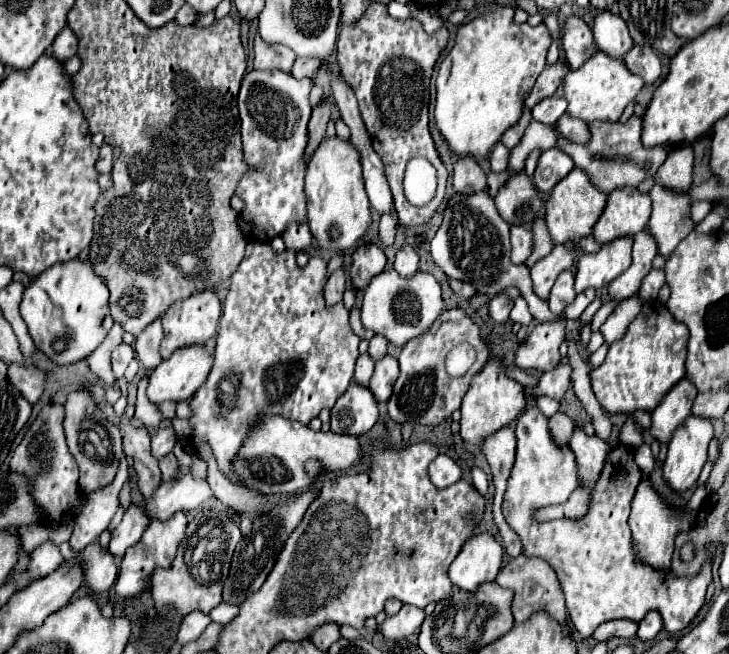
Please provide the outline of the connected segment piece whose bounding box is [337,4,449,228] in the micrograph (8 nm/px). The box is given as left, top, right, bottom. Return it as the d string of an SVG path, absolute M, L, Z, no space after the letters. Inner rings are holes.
M371 4L363 18L355 26L345 26L339 32L337 40L337 62L343 80L349 88L353 88L361 116L367 124L367 130L373 138L373 146L379 152L387 180L395 198L395 206L399 212L401 226L419 226L425 224L439 208L445 198L445 182L447 168L441 162L431 132L429 132L429 82L433 74L433 66L441 52L449 42L449 30L441 28L435 34L427 34L419 20L397 20L387 14L385 4ZM415 158L427 158L439 174L437 196L431 204L419 208L409 204L403 194L403 172L405 164Z

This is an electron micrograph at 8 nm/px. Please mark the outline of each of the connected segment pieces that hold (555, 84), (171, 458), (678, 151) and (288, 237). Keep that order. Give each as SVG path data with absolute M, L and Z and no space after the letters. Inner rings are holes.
M559 60L557 64L553 64L553 66L547 66L547 68L541 72L541 76L537 78L537 84L533 86L531 94L527 96L525 106L531 108L531 106L535 106L537 102L541 102L543 98L553 96L553 94L559 90L559 84L563 82L565 74L567 74L567 66L565 66L561 60Z
M173 452L167 454L167 456L159 462L159 468L161 468L161 480L163 480L163 482L173 480L173 478L179 474L179 462L177 462L175 454L173 454Z
M679 146L669 152L667 160L657 170L655 182L675 192L687 192L691 186L691 170L693 170L693 150L691 146Z
M290 223L282 238L286 248L296 252L308 248L313 241L313 236L307 223Z

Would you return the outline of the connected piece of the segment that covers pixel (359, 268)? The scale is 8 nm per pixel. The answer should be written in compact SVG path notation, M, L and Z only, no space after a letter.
M363 244L353 252L353 264L351 264L351 280L353 286L363 290L369 280L385 270L387 256L377 244Z

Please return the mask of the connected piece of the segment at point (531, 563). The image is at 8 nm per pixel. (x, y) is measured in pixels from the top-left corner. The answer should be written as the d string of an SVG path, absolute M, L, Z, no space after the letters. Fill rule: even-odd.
M519 556L509 560L503 568L501 574L497 574L497 584L501 584L503 588L511 588L515 590L515 602L513 602L513 618L515 624L523 624L529 620L531 614L535 612L547 612L551 618L555 618L561 626L565 636L571 636L571 626L569 626L569 616L567 616L567 608L565 608L565 596L561 590L561 584L557 580L555 570L543 560L543 558L527 558L527 556Z

